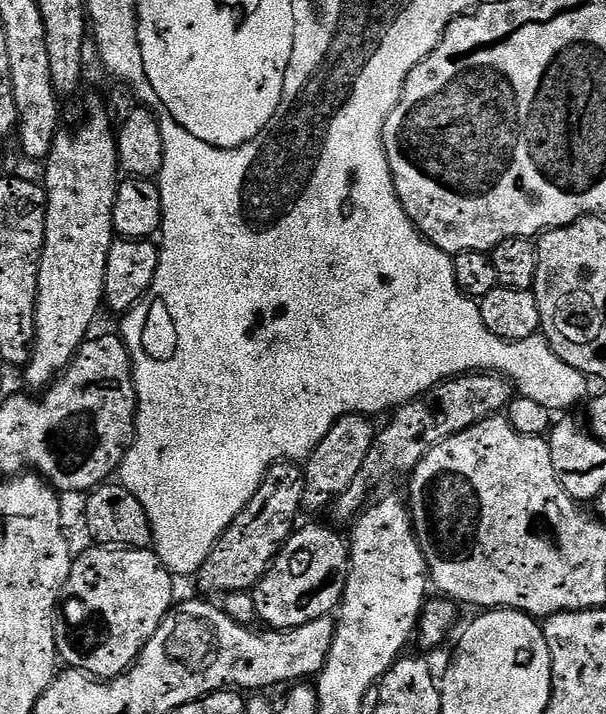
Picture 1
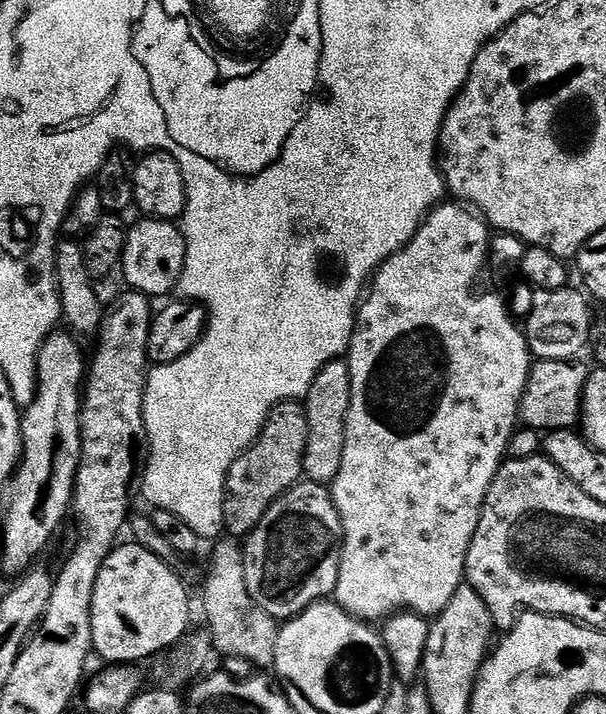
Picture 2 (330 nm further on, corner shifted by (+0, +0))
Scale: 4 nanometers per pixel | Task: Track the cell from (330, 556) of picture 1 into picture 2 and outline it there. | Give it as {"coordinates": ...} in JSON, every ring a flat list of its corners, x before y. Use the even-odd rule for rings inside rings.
{"coordinates":[[297,484,285,496,278,497,270,510,266,510,262,522,247,537,243,549,246,586,254,602,258,602,258,606,262,606,262,610,266,610,266,614,270,614,277,622,287,622,311,604,321,603,331,597,336,590,344,549,342,522,332,501,331,491,322,484]]}

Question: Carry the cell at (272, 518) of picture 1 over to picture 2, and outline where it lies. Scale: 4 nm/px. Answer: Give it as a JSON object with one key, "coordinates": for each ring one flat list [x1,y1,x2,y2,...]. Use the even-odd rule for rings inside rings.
{"coordinates":[[299,403,279,404,268,415,260,437,241,454,228,471,224,497,224,526,229,537,247,537,262,522,266,510,280,496,301,483,308,445,308,414]]}

